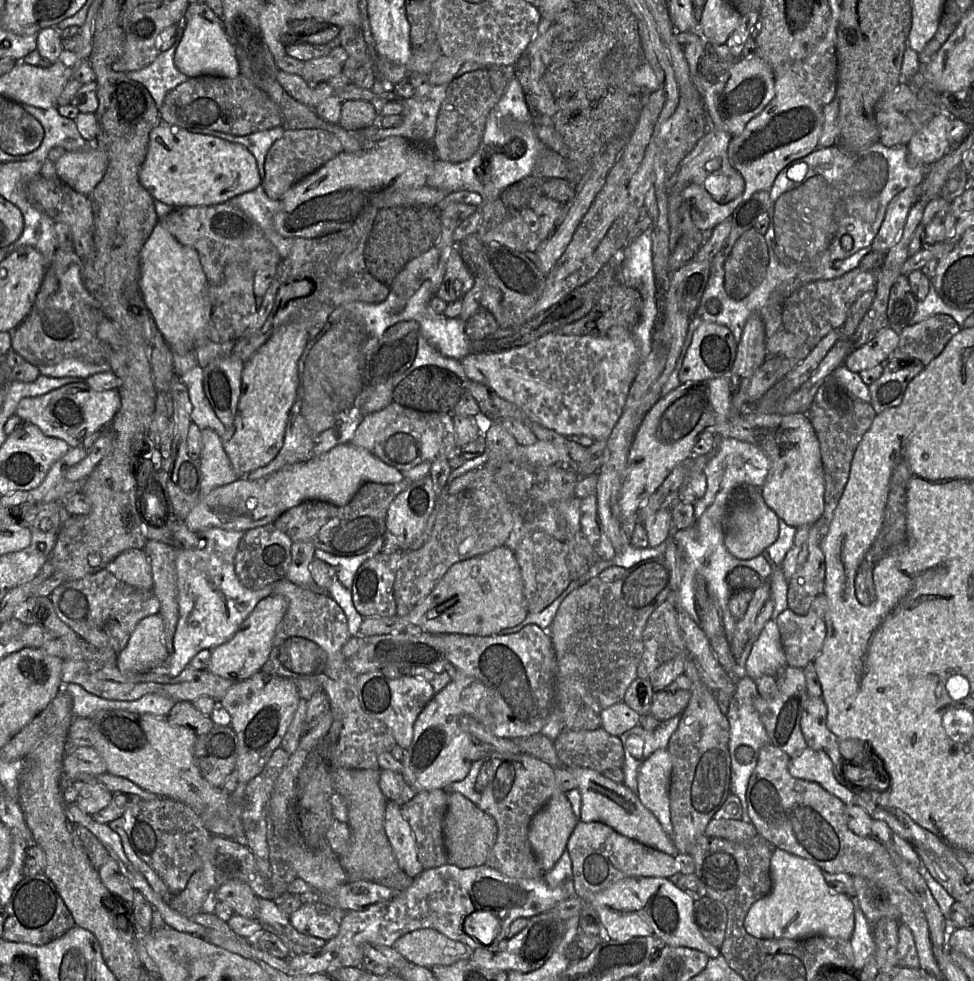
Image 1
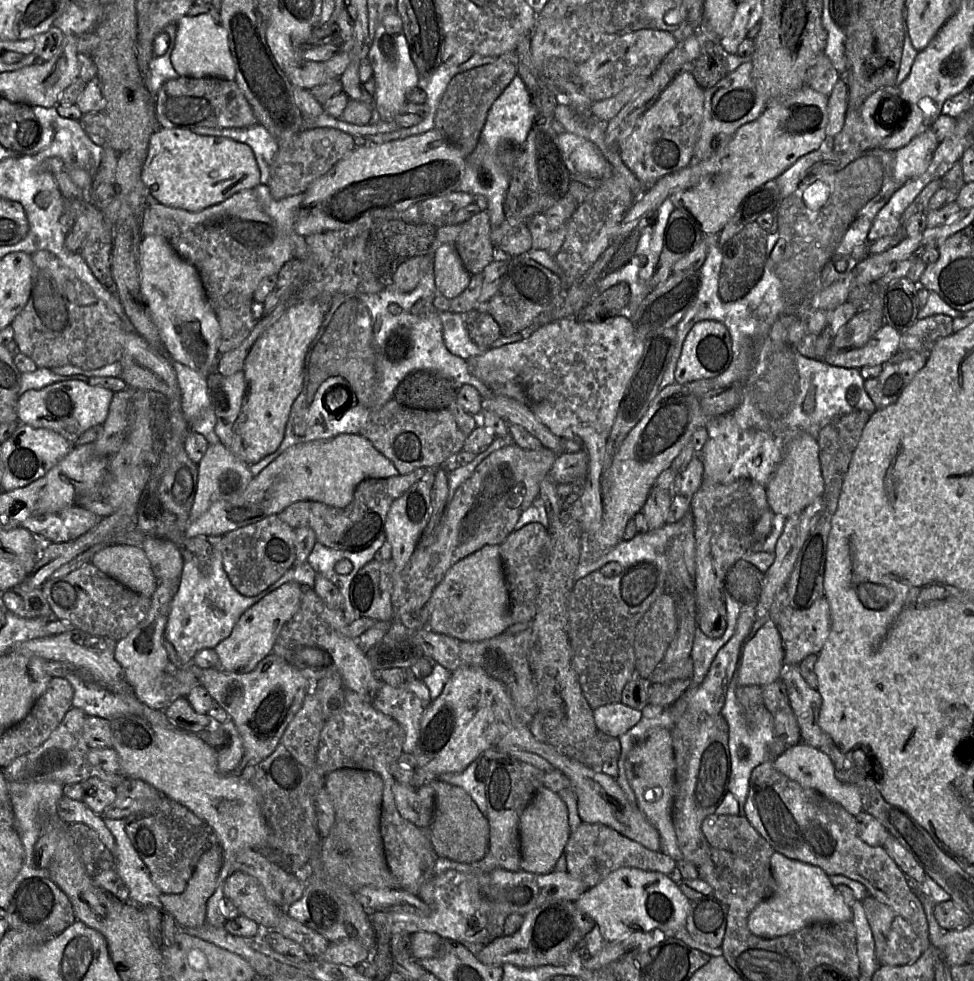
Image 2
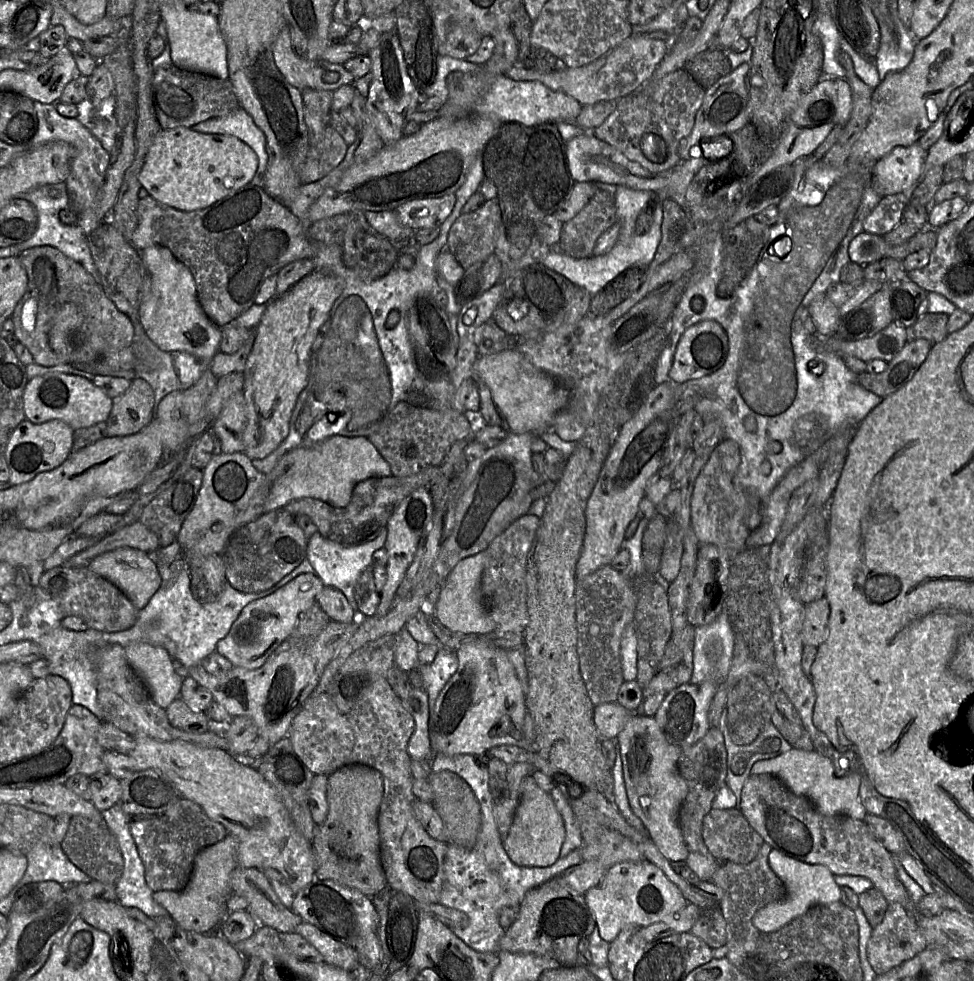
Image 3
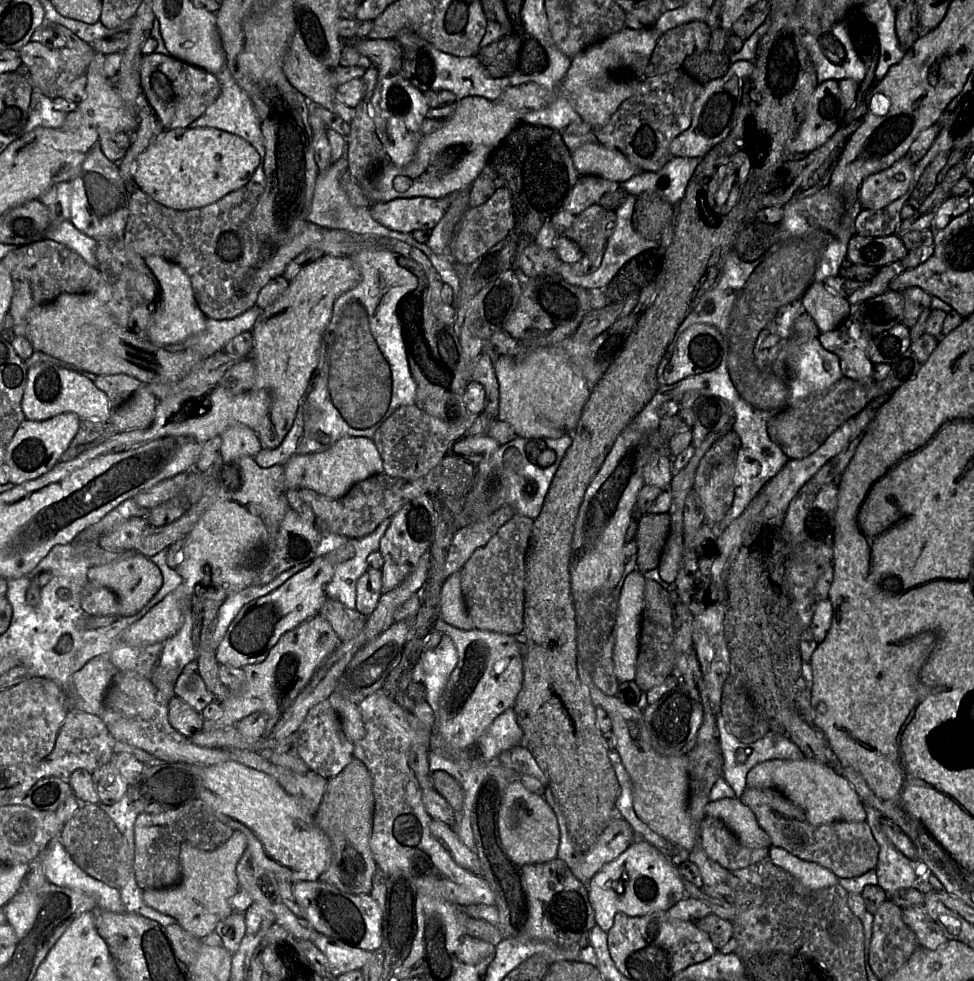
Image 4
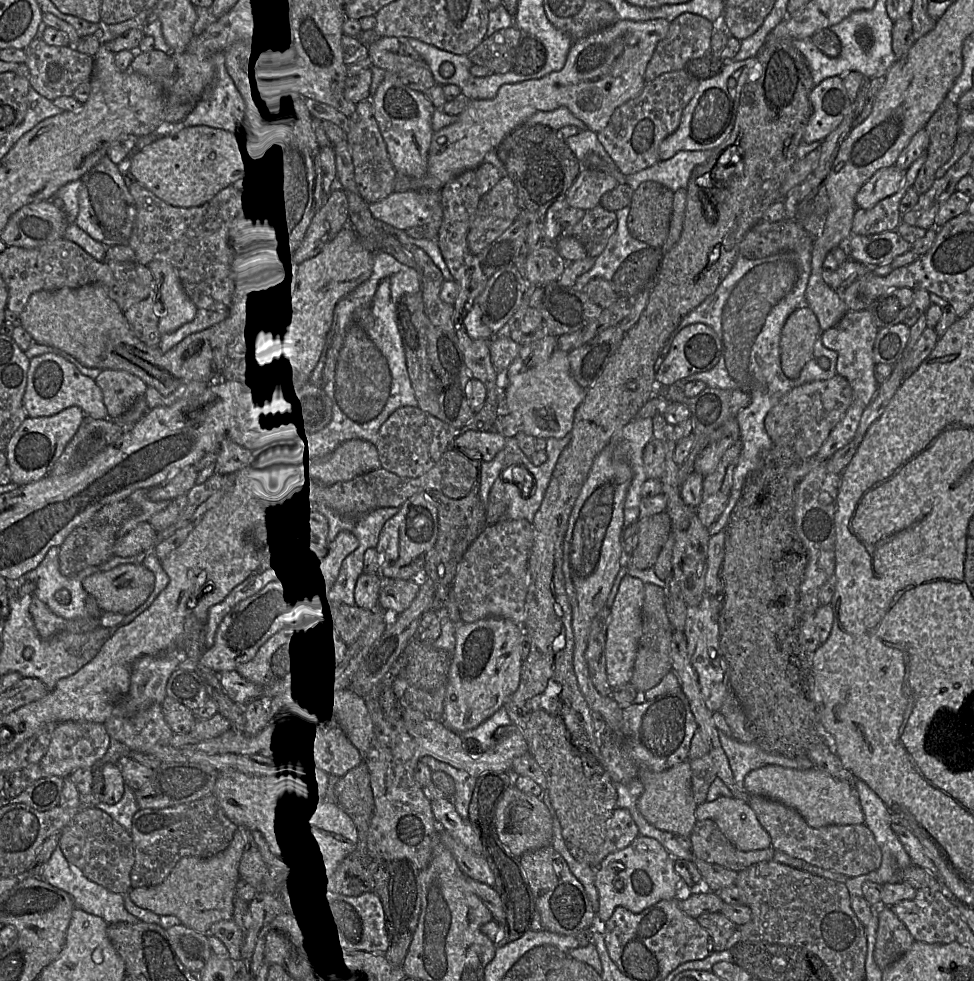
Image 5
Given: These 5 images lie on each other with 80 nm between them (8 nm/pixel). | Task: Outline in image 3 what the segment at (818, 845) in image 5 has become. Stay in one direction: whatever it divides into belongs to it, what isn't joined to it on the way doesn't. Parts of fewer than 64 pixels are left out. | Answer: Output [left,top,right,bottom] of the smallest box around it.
[740,774,912,910]

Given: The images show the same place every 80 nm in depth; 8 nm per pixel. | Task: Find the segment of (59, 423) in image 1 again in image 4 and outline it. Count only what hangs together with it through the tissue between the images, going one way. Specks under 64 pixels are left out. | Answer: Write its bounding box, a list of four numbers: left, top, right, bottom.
[21,362,112,422]

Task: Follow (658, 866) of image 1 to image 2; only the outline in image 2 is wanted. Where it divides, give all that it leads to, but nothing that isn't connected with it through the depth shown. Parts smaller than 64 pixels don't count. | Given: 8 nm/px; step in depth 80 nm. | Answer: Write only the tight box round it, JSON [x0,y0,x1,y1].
[564,822,677,888]

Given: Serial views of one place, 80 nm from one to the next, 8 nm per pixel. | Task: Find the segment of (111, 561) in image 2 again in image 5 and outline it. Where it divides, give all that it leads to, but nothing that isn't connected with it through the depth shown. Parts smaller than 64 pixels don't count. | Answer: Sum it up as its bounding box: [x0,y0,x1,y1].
[82,563,155,615]

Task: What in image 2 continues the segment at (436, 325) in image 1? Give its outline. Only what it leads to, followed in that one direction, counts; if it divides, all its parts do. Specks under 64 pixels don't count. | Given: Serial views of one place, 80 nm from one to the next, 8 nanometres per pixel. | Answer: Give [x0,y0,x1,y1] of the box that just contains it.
[439,311,483,360]

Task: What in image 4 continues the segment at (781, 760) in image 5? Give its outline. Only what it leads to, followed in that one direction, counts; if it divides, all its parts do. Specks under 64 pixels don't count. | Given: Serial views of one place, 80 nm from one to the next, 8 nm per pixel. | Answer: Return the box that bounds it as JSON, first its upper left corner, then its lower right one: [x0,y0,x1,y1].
[716,714,804,798]

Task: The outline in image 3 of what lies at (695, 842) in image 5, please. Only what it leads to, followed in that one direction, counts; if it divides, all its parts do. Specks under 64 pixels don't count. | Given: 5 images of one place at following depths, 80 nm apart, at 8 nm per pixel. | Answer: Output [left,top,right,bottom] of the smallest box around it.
[702,807,765,864]

